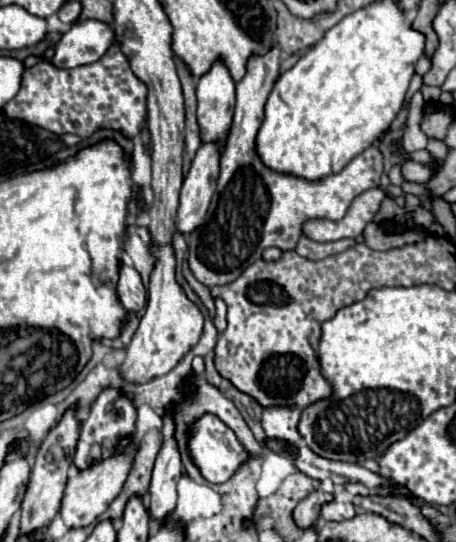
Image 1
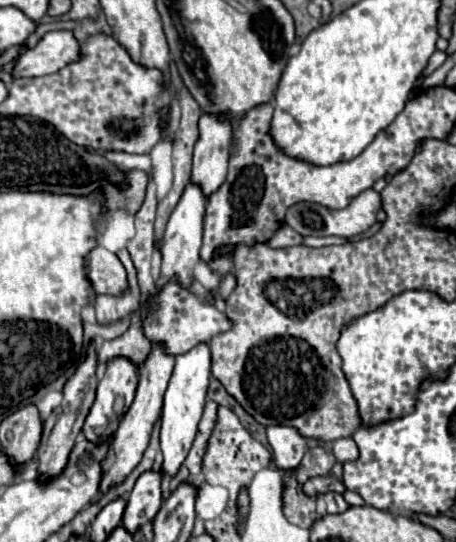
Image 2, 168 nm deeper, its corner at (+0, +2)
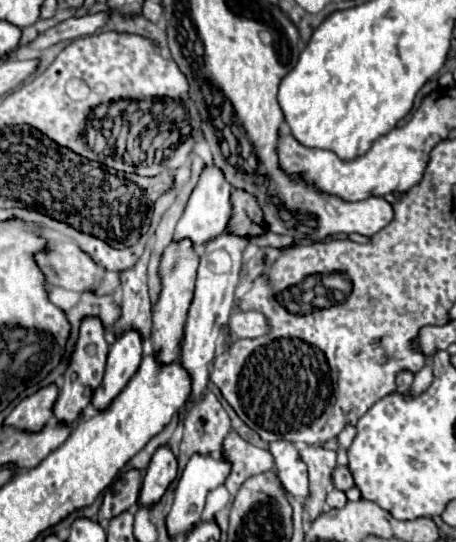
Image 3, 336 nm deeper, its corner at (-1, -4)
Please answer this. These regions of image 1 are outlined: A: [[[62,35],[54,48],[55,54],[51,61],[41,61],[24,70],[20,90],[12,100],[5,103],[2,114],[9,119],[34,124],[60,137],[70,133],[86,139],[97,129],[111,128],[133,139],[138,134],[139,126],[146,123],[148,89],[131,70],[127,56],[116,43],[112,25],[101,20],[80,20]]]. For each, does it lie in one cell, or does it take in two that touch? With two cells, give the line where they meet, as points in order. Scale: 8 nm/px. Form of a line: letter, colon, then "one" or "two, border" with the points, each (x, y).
A: two, border (115, 43), (99, 59), (90, 63), (72, 67), (59, 67), (53, 64), (51, 60)

